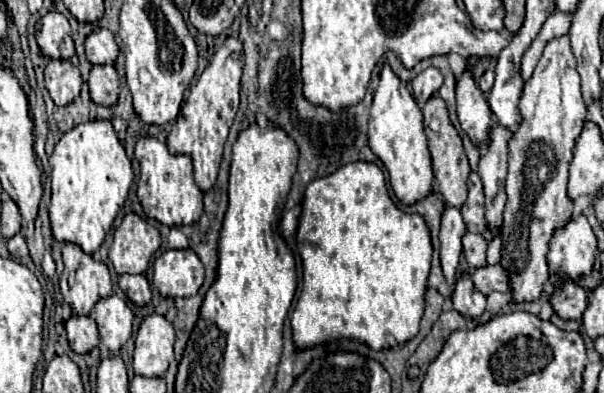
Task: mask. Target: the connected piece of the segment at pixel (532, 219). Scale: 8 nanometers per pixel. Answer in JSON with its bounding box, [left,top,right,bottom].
[501,35,587,303]

